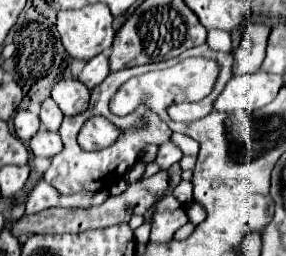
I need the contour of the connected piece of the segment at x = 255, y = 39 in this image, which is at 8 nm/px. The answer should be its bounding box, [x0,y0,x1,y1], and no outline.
[232,23,270,75]

